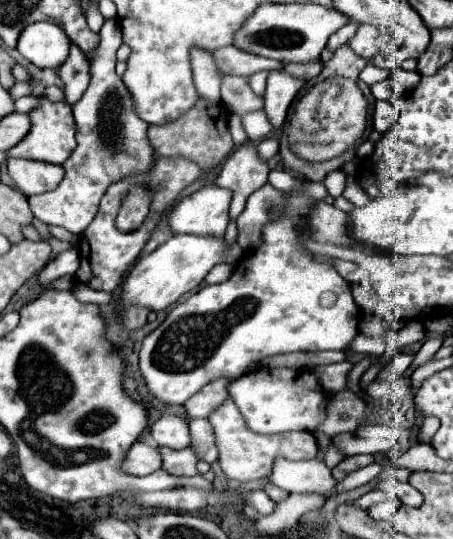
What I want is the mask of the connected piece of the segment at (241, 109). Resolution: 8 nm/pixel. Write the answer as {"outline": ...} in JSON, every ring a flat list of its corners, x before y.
{"outline":[[221,75,221,99,233,109,235,115,243,117,249,111,263,109,263,99,255,95,247,87,245,77,235,77,235,75]]}

